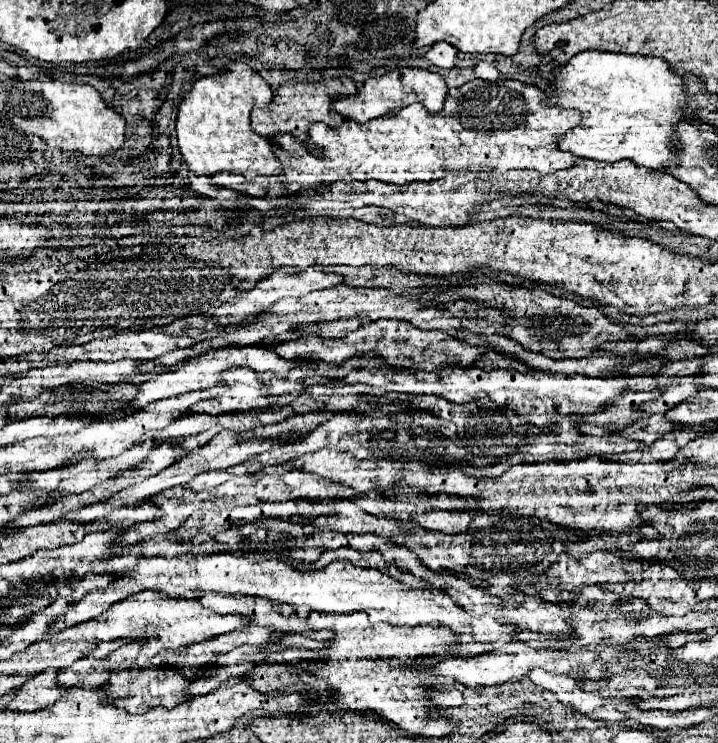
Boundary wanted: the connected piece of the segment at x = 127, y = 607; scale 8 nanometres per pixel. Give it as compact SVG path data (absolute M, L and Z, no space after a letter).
M142 591L114 603L106 613L102 613L96 619L78 623L70 629L52 635L52 659L68 661L70 665L86 657L100 641L116 641L116 639L144 642L142 651L147 655L146 658L152 658L166 649L178 649L184 645L200 643L204 639L230 633L234 629L244 627L246 623L248 617L244 615L220 615L212 609L202 607L196 593L188 597L170 597L156 591Z

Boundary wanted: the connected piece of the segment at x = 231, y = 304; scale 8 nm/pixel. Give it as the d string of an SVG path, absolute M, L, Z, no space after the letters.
M312 267L304 269L304 271L294 271L294 273L288 273L288 271L274 271L272 275L268 275L266 279L258 281L254 289L246 291L246 293L238 293L234 299L230 299L226 303L218 307L210 307L207 314L219 317L231 315L234 317L250 317L250 315L256 315L268 307L272 307L278 299L282 297L300 297L300 295L308 295L312 291L318 291L318 289L328 289L328 287L336 287L342 283L342 277L340 275L334 275L334 273L322 273L322 271L316 271Z

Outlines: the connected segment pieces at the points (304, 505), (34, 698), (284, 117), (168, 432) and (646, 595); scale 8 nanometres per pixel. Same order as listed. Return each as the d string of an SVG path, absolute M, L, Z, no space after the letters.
M300 500L298 503L298 515L304 519L315 518L322 515L335 515L337 512L326 505L312 504L307 501Z
M44 673L30 677L12 697L12 701L6 705L10 711L38 711L44 707L50 707L60 699L64 691L56 687L56 673Z
M341 77L322 81L286 81L274 91L274 99L270 105L258 109L252 109L252 129L270 139L276 133L290 133L296 135L300 141L308 139L308 127L316 121L324 123L332 128L342 124L342 117L332 109L334 98L344 95L353 95L357 92L357 86L352 79Z
M190 413L184 415L180 421L172 423L170 427L164 429L148 431L137 444L143 443L147 439L155 441L154 437L159 440L178 439L179 437L188 437L188 435L196 435L206 431L208 427L212 427L214 423L218 423L220 417L212 417L212 415L202 415L202 413Z
M652 563L648 569L642 571L642 581L626 581L618 585L600 585L608 593L616 593L620 597L620 603L626 603L630 599L642 599L652 609L656 609L660 615L684 616L694 610L695 592L680 575L664 565L664 563Z

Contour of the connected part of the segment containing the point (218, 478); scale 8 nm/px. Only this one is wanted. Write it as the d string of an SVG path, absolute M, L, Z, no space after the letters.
M240 464L234 467L228 468L226 470L218 470L218 471L210 471L201 473L197 477L195 477L190 482L183 485L184 488L190 488L196 492L200 492L203 490L211 490L217 488L220 484L223 484L224 481L227 481L230 476L234 476L235 474L246 473L247 472L256 472L260 471L264 468L263 464L259 464L258 467L250 467L246 468L246 465Z

